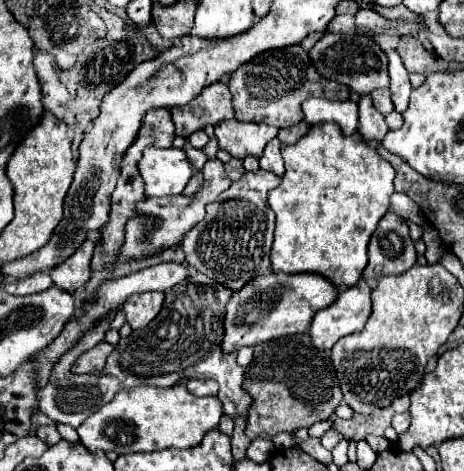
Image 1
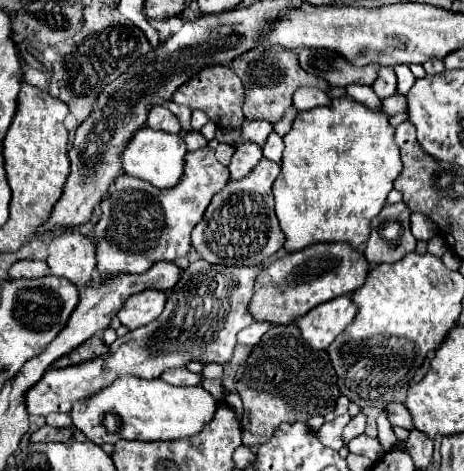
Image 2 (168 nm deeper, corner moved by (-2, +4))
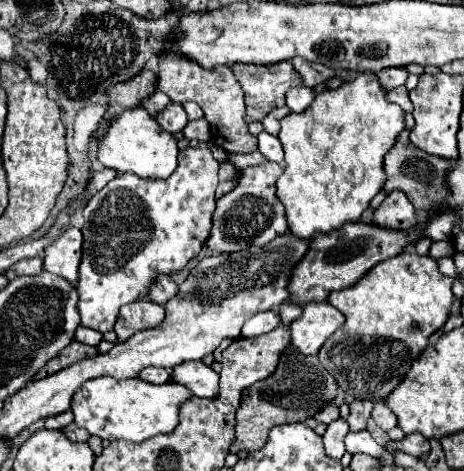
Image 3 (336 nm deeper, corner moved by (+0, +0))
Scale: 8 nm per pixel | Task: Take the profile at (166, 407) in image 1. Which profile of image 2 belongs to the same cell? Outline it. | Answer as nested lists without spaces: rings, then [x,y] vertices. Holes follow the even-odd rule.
[[[119,377],[111,385],[103,387],[103,391],[97,391],[95,395],[75,401],[71,409],[73,425],[81,429],[89,441],[103,445],[103,443],[117,443],[121,439],[127,441],[171,441],[171,439],[183,439],[189,435],[195,435],[203,429],[205,423],[211,421],[213,413],[217,409],[217,401],[211,397],[209,391],[199,387],[177,387],[169,385],[163,379],[141,379],[141,377]]]

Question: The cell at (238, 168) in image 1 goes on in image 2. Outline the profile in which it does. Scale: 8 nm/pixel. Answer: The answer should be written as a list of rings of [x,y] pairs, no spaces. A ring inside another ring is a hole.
[[[219,143],[219,145],[217,145],[217,149],[215,149],[215,157],[217,157],[217,161],[219,161],[219,163],[223,163],[223,165],[229,165],[233,151],[235,151],[235,147]]]

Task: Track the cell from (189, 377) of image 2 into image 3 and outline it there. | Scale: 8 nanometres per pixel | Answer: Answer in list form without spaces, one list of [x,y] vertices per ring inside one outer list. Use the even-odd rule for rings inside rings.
[[[149,367],[149,369],[141,371],[139,377],[141,377],[143,381],[149,381],[149,383],[169,383],[169,381],[171,381],[171,371],[169,371],[169,369]]]

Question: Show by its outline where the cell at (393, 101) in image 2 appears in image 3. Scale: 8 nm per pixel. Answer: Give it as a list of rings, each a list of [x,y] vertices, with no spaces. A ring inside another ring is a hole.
[[[403,85],[397,87],[397,89],[393,89],[393,91],[389,91],[389,93],[387,93],[387,101],[393,103],[393,105],[399,105],[405,113],[411,113],[411,111],[413,111],[413,105],[411,105],[411,101],[409,101],[407,89],[405,89]]]

